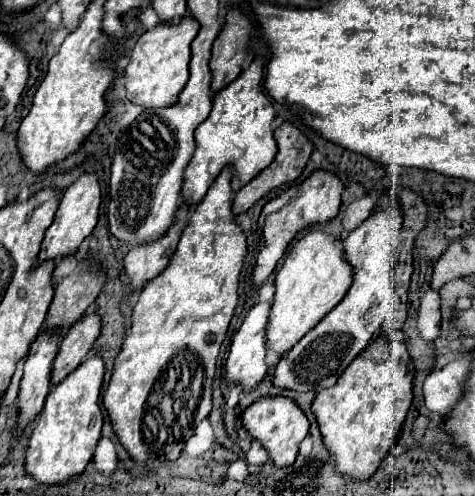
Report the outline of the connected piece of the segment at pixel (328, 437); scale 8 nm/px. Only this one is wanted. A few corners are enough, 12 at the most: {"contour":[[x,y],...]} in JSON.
{"contour":[[408,354],[358,358],[314,398],[338,474],[368,480],[412,404]]}

